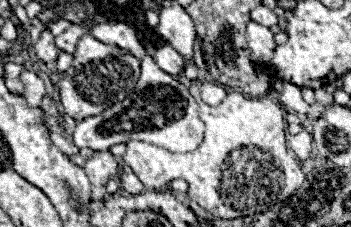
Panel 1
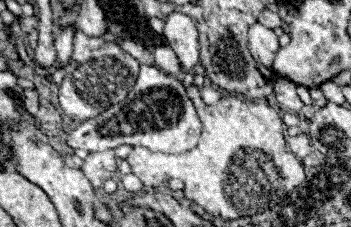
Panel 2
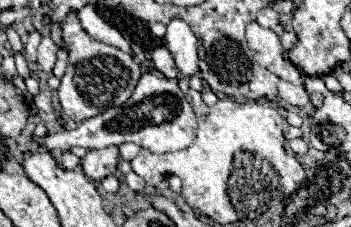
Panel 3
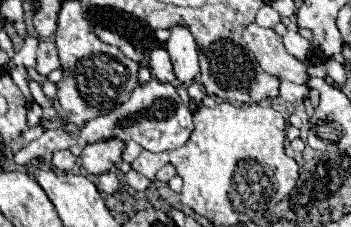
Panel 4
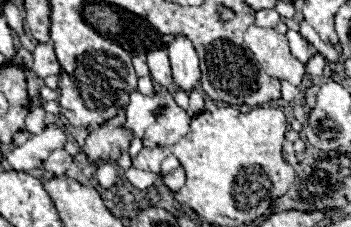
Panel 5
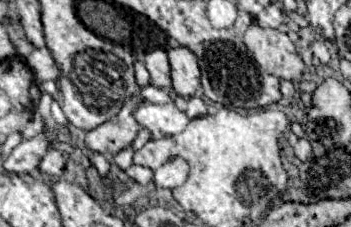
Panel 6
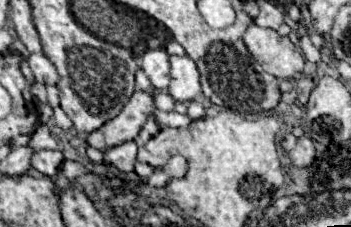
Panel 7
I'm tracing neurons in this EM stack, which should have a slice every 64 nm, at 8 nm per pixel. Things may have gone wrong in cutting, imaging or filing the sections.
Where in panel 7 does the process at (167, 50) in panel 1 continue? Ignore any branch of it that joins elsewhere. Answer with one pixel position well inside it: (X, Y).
(156, 63)

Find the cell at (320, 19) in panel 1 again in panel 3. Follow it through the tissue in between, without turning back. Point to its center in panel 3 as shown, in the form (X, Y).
(322, 46)

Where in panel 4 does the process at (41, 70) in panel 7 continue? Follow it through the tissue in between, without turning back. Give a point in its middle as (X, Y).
(47, 55)

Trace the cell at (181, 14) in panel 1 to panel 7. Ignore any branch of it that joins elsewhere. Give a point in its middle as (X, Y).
(185, 87)

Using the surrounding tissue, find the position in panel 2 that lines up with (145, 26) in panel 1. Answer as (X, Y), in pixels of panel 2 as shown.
(146, 26)

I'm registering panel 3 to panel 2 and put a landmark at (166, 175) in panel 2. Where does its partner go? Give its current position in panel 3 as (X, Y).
(167, 175)

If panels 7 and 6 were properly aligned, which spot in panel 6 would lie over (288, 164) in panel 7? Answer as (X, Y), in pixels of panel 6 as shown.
(288, 164)

